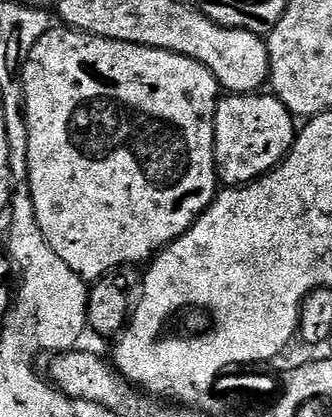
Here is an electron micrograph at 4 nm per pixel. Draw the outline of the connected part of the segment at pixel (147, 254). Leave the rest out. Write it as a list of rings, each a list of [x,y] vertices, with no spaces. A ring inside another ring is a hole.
[[[51,27],[45,32],[43,39],[31,47],[31,55],[27,55],[27,63],[23,67],[25,114],[29,132],[29,186],[39,227],[43,227],[47,243],[51,243],[51,251],[55,251],[55,255],[59,255],[59,259],[63,259],[63,263],[67,263],[67,267],[75,271],[80,280],[92,283],[113,269],[137,267],[140,261],[145,263],[156,257],[165,246],[183,236],[217,196],[219,182],[213,144],[219,86],[215,75],[207,71],[203,63],[187,55],[97,37],[94,33],[80,33],[78,29],[60,28]]]

